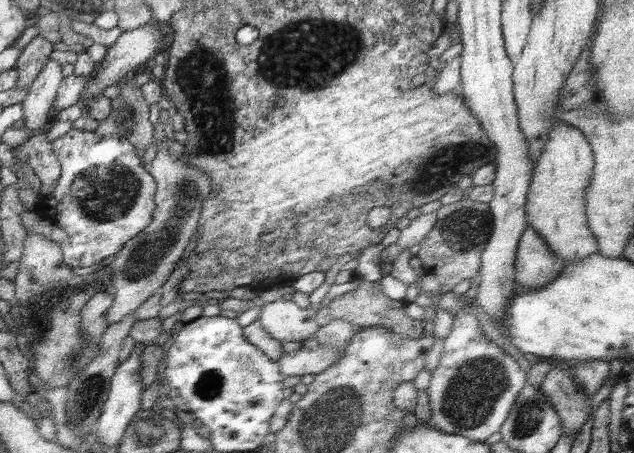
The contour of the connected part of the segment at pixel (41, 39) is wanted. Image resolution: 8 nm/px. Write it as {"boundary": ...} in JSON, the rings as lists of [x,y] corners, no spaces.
{"boundary":[[[36,36],[32,38],[29,44],[19,52],[16,69],[18,70],[18,89],[28,88],[31,83],[38,77],[42,68],[49,62],[49,55],[54,51],[51,41],[44,36]]]}

